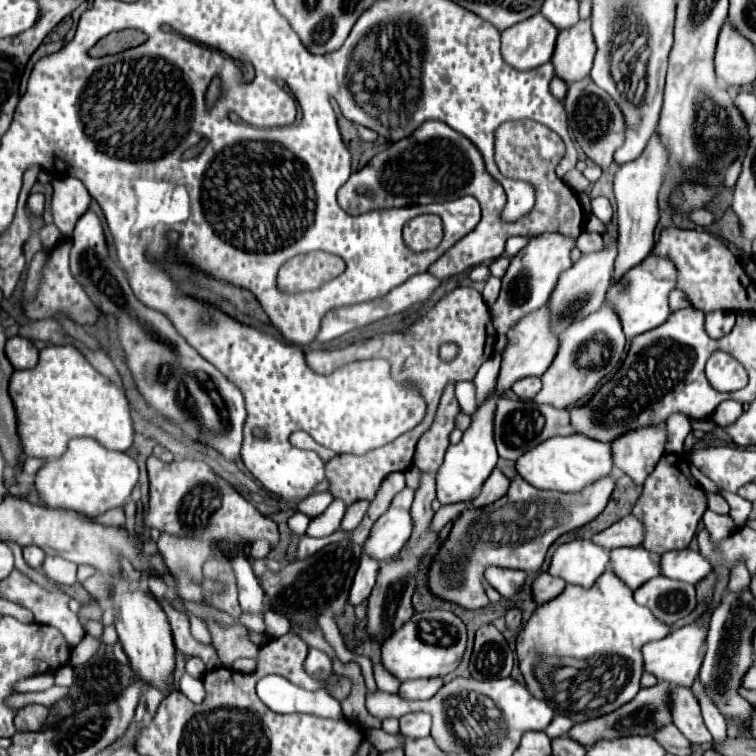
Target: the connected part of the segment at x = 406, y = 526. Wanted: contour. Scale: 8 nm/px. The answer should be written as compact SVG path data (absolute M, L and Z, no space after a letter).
M390 506L382 514L370 532L370 538L364 546L366 554L376 560L390 560L396 556L412 534L412 514L410 510Z

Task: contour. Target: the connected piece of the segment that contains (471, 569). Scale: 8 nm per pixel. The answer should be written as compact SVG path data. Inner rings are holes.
M516 476L510 482L510 490L506 496L482 508L470 506L454 520L448 538L442 542L438 554L428 568L428 590L436 598L454 602L466 610L478 610L488 606L490 600L482 584L486 566L538 572L550 544L558 536L594 520L608 504L612 490L614 478L610 476L594 482L578 494L538 490L522 476Z

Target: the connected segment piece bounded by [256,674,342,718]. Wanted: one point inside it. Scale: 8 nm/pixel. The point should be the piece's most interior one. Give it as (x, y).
(277, 693)

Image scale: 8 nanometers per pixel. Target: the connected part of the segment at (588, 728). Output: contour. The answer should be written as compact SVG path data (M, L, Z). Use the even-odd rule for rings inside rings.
M658 682L652 688L640 688L636 698L630 700L626 706L620 706L618 710L614 710L614 714L606 714L602 718L590 718L586 722L574 724L572 730L568 732L568 738L574 738L584 748L592 748L598 740L614 740L614 738L624 738L624 736L652 736L662 726L672 724L670 692L672 692L670 682Z

